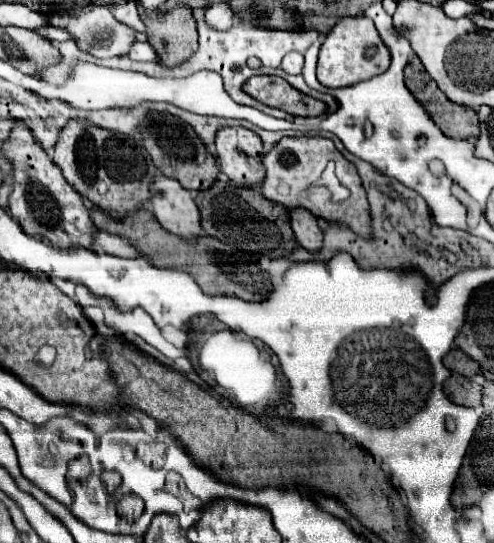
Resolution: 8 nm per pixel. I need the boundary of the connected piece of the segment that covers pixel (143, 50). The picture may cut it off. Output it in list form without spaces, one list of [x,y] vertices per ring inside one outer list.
[[[135,42],[129,50],[129,58],[133,60],[157,60],[157,54],[153,52],[149,42]]]

